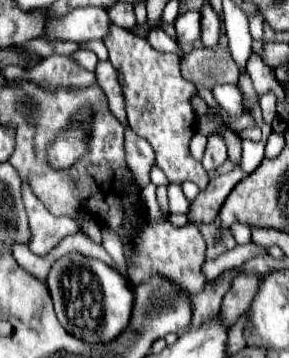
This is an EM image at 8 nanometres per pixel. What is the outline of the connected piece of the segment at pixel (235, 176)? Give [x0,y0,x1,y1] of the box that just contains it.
[188,165,244,223]

